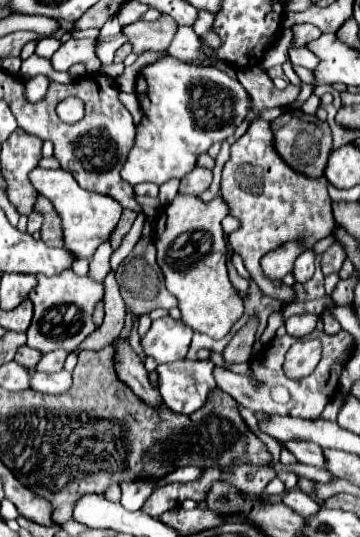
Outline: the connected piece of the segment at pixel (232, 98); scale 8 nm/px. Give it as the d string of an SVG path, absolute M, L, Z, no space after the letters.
M162 56L138 72L136 98L140 102L142 120L136 126L136 138L128 154L128 160L120 170L120 176L132 186L140 182L164 184L172 178L182 180L188 172L196 168L198 156L208 152L208 148L214 142L224 142L226 138L230 138L236 132L236 128L246 120L252 108L246 88L236 78L228 76L216 66L202 66L202 64L196 66L172 56Z

